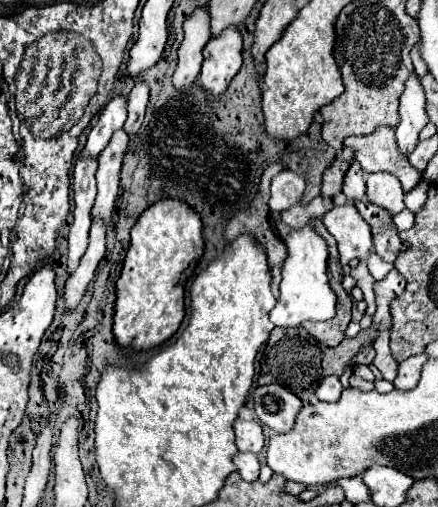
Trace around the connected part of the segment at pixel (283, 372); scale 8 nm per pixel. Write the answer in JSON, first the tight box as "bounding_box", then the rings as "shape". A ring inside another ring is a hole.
{"bounding_box":[258,327,376,401],"shape":[[[274,327],[266,341],[264,357],[260,361],[258,385],[266,385],[266,383],[270,385],[276,381],[280,385],[286,385],[302,401],[310,399],[310,395],[316,391],[322,377],[328,377],[328,375],[340,377],[344,373],[348,361],[360,351],[360,347],[364,343],[372,343],[374,337],[376,337],[374,327],[370,327],[368,331],[360,331],[360,335],[354,339],[344,339],[338,347],[326,347],[326,345],[320,345],[318,341],[314,341],[314,337],[310,337],[302,327],[294,327],[294,329]]]}

